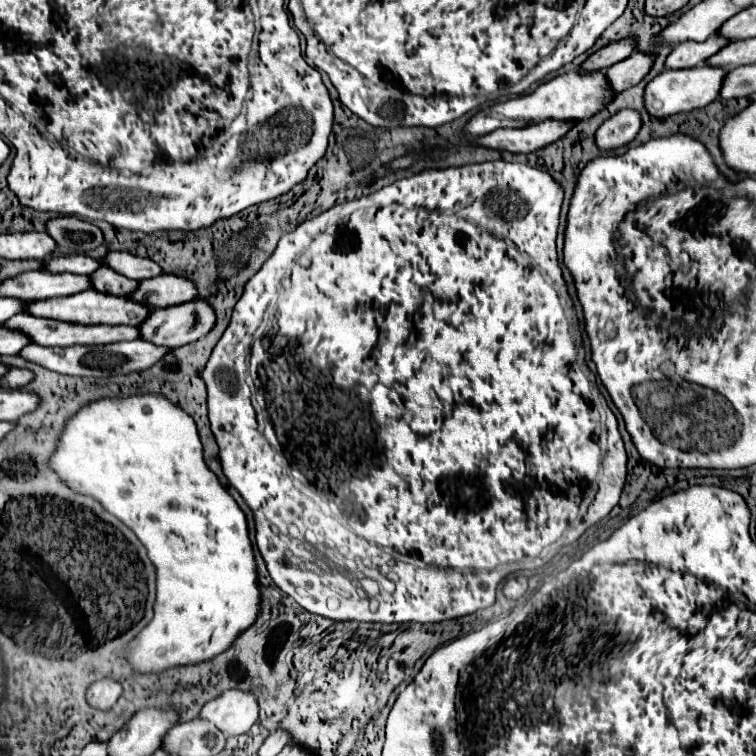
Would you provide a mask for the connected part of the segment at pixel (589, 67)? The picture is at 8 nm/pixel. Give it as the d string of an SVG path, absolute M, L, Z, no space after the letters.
M633 40L611 42L611 44L607 44L605 48L597 50L595 54L591 54L591 56L579 66L579 72L581 72L581 74L589 74L589 72L597 72L597 70L607 70L611 64L617 64L617 62L625 60L631 52L633 52Z

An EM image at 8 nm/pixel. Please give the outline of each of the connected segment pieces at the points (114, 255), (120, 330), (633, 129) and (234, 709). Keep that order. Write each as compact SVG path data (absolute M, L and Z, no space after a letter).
M107 252L105 258L99 260L101 264L107 264L111 270L131 278L131 280L145 280L145 278L155 278L161 272L161 268L149 260L149 258L139 258L129 252Z
M17 314L1 324L3 328L13 328L25 332L33 344L41 346L73 346L73 344L111 344L121 340L139 338L139 330L133 326L83 326L67 324L57 320L35 318L29 314Z
M621 110L599 126L595 132L595 144L599 150L615 150L629 144L641 128L641 118L635 110Z
M227 690L219 698L207 702L199 718L213 722L227 738L245 734L257 722L257 700L249 692Z

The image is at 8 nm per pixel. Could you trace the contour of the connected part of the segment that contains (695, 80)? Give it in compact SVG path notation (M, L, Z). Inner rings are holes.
M699 66L691 70L663 70L645 88L645 96L643 96L645 110L655 118L665 118L679 112L703 108L719 98L719 90L725 74L727 72L723 68L711 68L711 66Z

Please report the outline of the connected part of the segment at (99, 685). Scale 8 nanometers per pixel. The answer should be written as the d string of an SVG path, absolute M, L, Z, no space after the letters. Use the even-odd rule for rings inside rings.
M103 678L103 680L93 682L93 684L87 688L85 700L87 700L89 706L95 708L95 710L111 710L113 704L117 702L119 694L121 694L121 686L119 686L115 680Z

